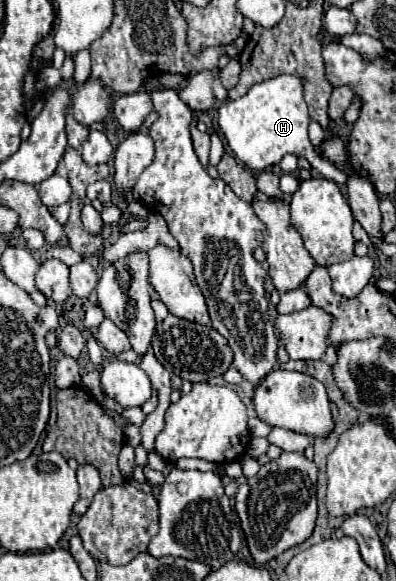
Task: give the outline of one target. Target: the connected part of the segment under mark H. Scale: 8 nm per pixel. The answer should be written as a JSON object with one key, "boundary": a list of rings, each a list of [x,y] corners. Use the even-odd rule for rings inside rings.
{"boundary":[[[277,76],[265,82],[259,82],[249,88],[245,96],[239,100],[227,100],[219,106],[217,110],[217,124],[221,134],[227,140],[229,150],[239,158],[245,166],[249,166],[255,172],[263,172],[275,164],[281,162],[285,154],[295,154],[303,156],[311,162],[313,170],[317,170],[323,178],[337,182],[343,186],[347,182],[347,172],[339,170],[335,164],[323,160],[321,156],[315,154],[307,128],[309,128],[309,114],[307,114],[307,104],[303,100],[303,84],[297,76]]]}

